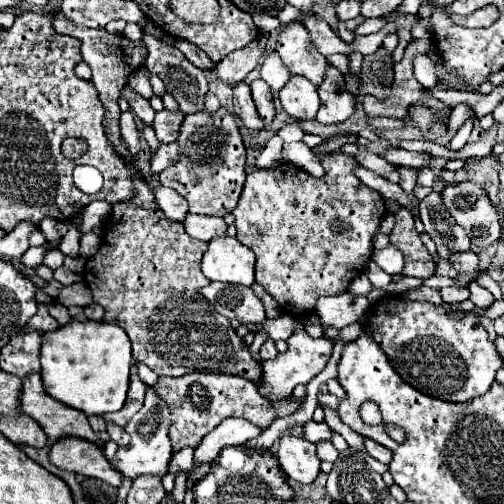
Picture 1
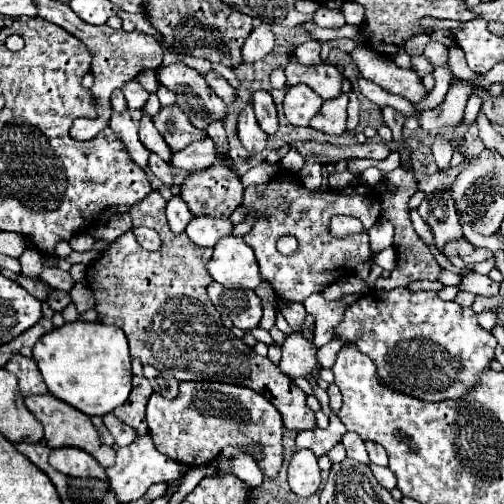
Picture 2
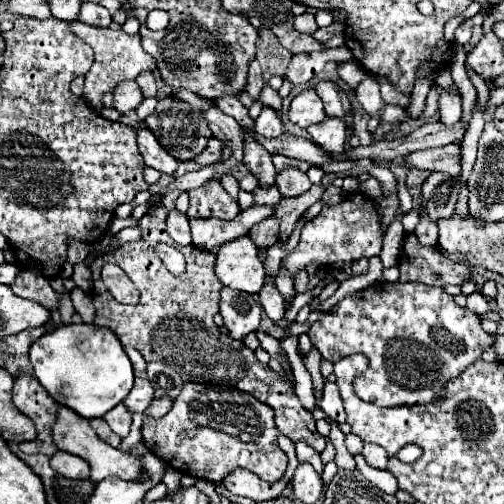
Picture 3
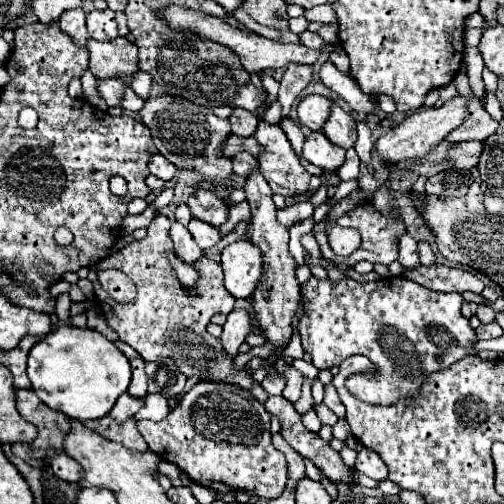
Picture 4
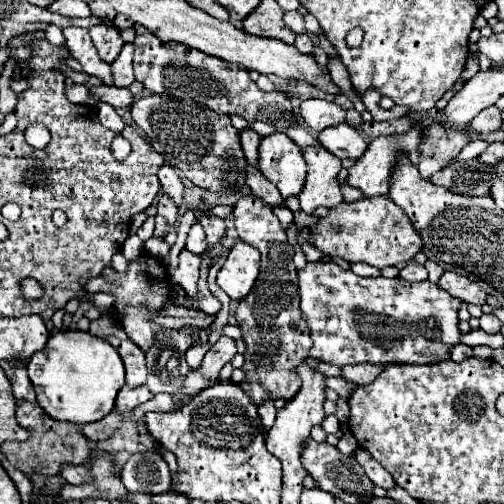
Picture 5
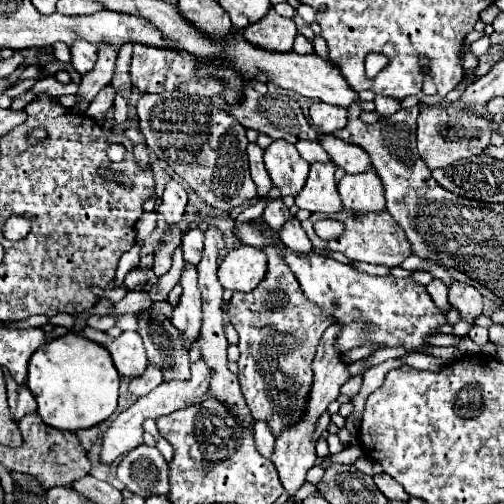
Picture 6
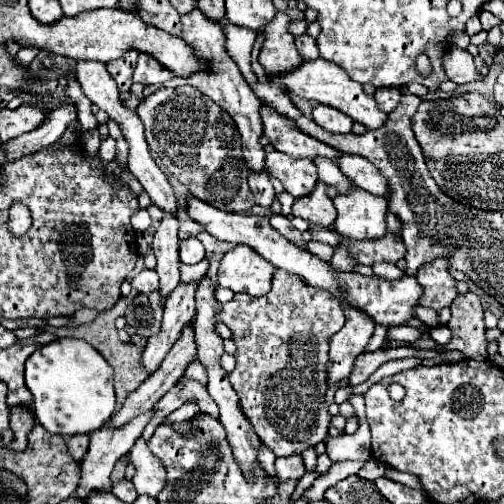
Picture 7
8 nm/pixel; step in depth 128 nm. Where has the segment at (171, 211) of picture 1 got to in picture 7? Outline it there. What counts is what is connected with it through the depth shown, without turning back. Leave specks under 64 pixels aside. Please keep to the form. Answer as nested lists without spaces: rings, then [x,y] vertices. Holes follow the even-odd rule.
[[[190,324],[180,334],[180,340],[172,346],[164,362],[156,372],[152,372],[134,392],[130,392],[122,404],[122,410],[118,410],[110,418],[112,428],[122,428],[132,418],[136,418],[142,412],[148,412],[154,408],[154,404],[176,384],[176,380],[184,374],[186,364],[196,354],[196,340]]]

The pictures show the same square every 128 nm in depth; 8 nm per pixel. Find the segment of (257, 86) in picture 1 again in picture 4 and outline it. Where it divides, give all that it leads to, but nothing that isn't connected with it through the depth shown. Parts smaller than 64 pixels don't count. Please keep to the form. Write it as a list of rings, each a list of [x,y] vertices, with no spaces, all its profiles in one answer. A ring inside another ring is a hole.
[[[260,122],[256,130],[256,140],[260,144],[260,172],[264,174],[272,192],[282,196],[304,192],[308,188],[310,174],[300,164],[300,158],[290,146],[284,130],[280,126]]]

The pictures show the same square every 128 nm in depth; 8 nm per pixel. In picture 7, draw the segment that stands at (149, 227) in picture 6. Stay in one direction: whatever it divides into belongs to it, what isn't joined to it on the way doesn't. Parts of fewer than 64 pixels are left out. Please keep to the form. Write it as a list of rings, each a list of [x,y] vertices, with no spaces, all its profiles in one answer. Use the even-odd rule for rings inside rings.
[[[138,210],[138,212],[132,216],[132,228],[134,228],[136,232],[144,232],[150,224],[152,224],[152,220],[150,220],[150,216],[148,216],[146,210]]]

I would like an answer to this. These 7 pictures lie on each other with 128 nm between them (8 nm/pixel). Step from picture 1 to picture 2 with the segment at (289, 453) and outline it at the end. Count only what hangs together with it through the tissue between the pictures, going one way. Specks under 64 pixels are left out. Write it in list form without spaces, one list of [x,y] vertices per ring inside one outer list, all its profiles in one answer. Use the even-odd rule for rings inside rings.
[[[298,450],[288,468],[290,490],[298,496],[312,496],[320,486],[318,460],[310,450]]]

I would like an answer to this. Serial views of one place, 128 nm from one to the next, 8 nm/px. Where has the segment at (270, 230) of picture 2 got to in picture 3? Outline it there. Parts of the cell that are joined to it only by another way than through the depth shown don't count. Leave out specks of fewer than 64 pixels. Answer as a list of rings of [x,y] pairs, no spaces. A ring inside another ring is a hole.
[[[356,192],[356,194],[350,194],[344,202],[340,202],[334,208],[324,206],[322,212],[302,228],[298,246],[294,248],[292,254],[288,254],[284,258],[282,264],[290,270],[290,274],[296,274],[298,270],[304,270],[308,266],[308,262],[312,262],[312,260],[328,266],[328,264],[336,264],[336,262],[354,262],[362,256],[368,256],[368,258],[380,256],[380,252],[382,252],[380,218],[376,214],[372,200],[366,198],[364,194]]]

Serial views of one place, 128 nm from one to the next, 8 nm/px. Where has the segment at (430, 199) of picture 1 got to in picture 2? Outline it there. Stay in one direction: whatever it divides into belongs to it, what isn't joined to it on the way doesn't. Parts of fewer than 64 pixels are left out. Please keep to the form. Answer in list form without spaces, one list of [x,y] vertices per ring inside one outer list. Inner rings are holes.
[[[438,190],[428,194],[420,208],[418,214],[422,216],[422,220],[430,226],[430,230],[436,236],[436,244],[442,250],[444,244],[448,244],[450,240],[458,240],[462,238],[462,226],[458,222],[458,212],[456,212],[456,204],[450,196],[450,190]]]

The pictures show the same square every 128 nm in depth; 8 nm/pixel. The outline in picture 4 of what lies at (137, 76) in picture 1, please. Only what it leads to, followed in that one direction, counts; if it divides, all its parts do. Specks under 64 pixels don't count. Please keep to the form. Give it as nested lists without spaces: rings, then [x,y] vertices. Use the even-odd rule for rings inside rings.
[[[116,78],[96,80],[96,90],[98,90],[100,98],[102,98],[108,106],[120,106],[124,88],[126,88],[126,84],[124,84],[122,80],[116,80]]]

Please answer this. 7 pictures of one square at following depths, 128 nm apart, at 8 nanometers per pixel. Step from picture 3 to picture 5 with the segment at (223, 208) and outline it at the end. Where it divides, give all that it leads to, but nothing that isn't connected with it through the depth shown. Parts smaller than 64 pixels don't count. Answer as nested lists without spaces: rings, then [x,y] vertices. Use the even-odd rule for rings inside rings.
[[[198,216],[198,222],[202,224],[202,228],[204,228],[204,232],[206,232],[206,242],[208,242],[208,246],[216,246],[216,244],[222,240],[222,236],[226,234],[226,224],[224,224],[222,218]]]

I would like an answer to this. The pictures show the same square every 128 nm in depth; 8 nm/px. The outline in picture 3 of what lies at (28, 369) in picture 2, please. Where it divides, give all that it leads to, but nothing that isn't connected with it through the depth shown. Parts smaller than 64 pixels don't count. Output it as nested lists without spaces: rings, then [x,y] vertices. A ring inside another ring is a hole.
[[[20,376],[14,382],[14,406],[26,414],[38,430],[38,436],[30,444],[20,444],[20,450],[24,454],[46,454],[52,456],[58,452],[54,440],[52,440],[52,426],[58,418],[58,404],[42,392],[40,382],[36,382],[30,376]]]

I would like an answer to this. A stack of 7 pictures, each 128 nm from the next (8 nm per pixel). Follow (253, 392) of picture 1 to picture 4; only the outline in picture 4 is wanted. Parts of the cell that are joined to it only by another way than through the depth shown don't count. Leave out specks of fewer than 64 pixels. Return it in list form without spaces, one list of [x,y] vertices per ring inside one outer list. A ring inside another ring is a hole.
[[[198,382],[164,420],[138,420],[138,430],[160,460],[176,464],[196,484],[214,492],[252,492],[274,500],[286,484],[286,460],[272,448],[270,414],[244,388],[226,382]]]

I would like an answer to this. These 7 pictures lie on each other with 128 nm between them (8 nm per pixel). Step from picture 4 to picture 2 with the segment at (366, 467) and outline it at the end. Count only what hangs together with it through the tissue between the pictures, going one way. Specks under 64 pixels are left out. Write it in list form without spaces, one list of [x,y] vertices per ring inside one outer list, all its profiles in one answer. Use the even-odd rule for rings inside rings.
[[[366,442],[366,450],[370,456],[370,462],[378,464],[378,466],[388,466],[388,454],[384,452],[384,448],[376,442]]]

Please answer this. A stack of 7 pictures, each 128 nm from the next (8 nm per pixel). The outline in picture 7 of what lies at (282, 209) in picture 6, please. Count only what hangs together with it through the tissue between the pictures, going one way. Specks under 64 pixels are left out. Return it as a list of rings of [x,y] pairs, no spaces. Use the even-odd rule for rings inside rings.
[[[282,214],[272,216],[272,218],[270,218],[270,226],[276,228],[286,240],[292,240],[294,246],[298,246],[298,248],[302,248],[302,250],[308,250],[308,244],[304,242],[302,234],[292,226],[292,222],[290,222],[288,216],[282,216]]]

